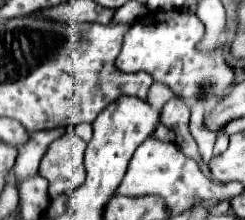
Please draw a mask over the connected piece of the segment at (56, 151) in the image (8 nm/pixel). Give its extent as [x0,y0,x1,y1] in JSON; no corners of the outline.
[38,131,86,199]

